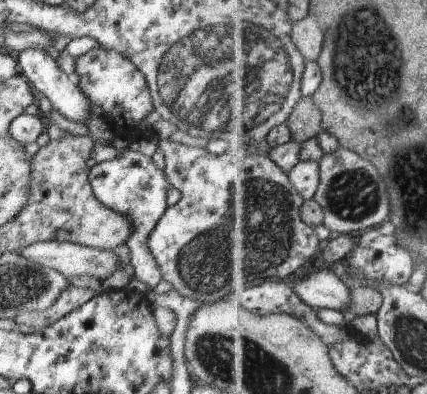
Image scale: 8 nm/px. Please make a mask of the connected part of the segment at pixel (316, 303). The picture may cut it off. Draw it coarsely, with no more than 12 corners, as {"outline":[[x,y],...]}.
{"outline":[[331,270],[291,279],[314,309],[346,314],[351,289]]}

